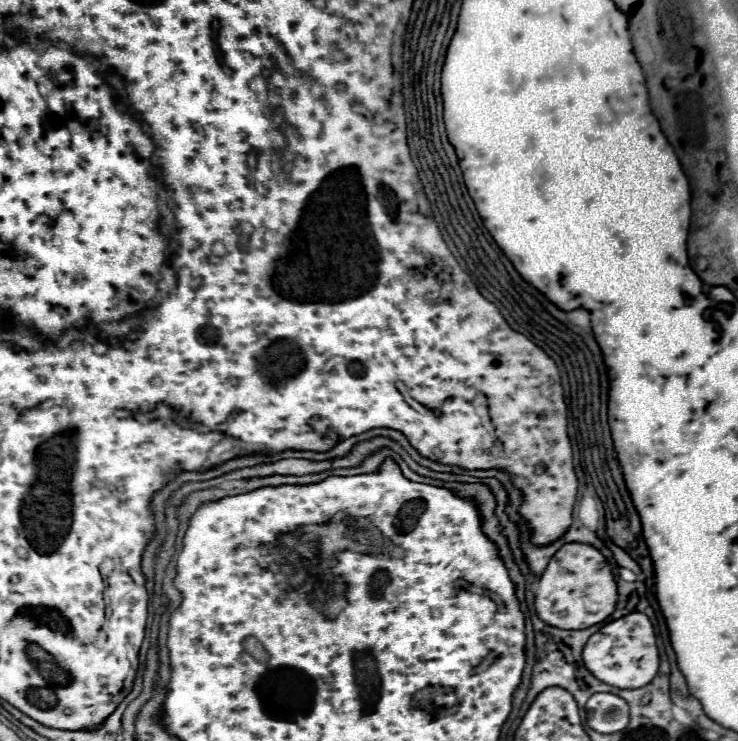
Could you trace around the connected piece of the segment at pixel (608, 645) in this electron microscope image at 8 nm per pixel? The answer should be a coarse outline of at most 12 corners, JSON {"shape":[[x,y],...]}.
{"shape":[[632,612],[584,646],[586,668],[616,688],[658,672],[652,622]]}

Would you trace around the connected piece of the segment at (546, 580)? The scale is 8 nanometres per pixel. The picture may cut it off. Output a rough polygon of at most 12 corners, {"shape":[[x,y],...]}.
{"shape":[[564,544],[535,589],[536,614],[580,630],[616,608],[606,558]]}

